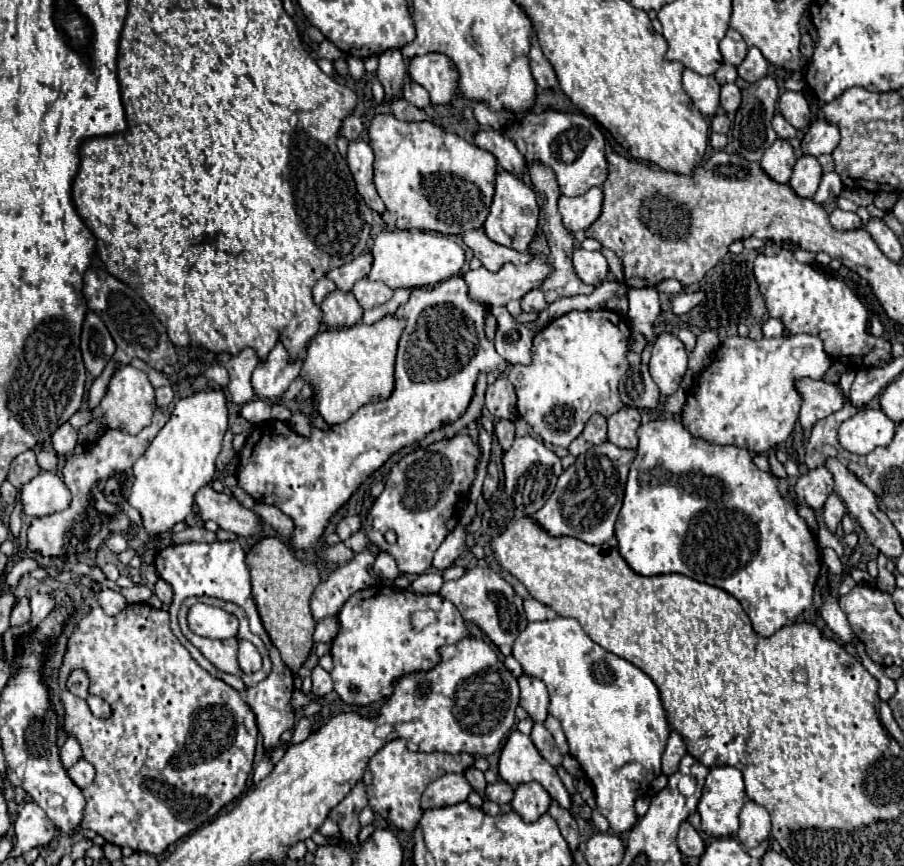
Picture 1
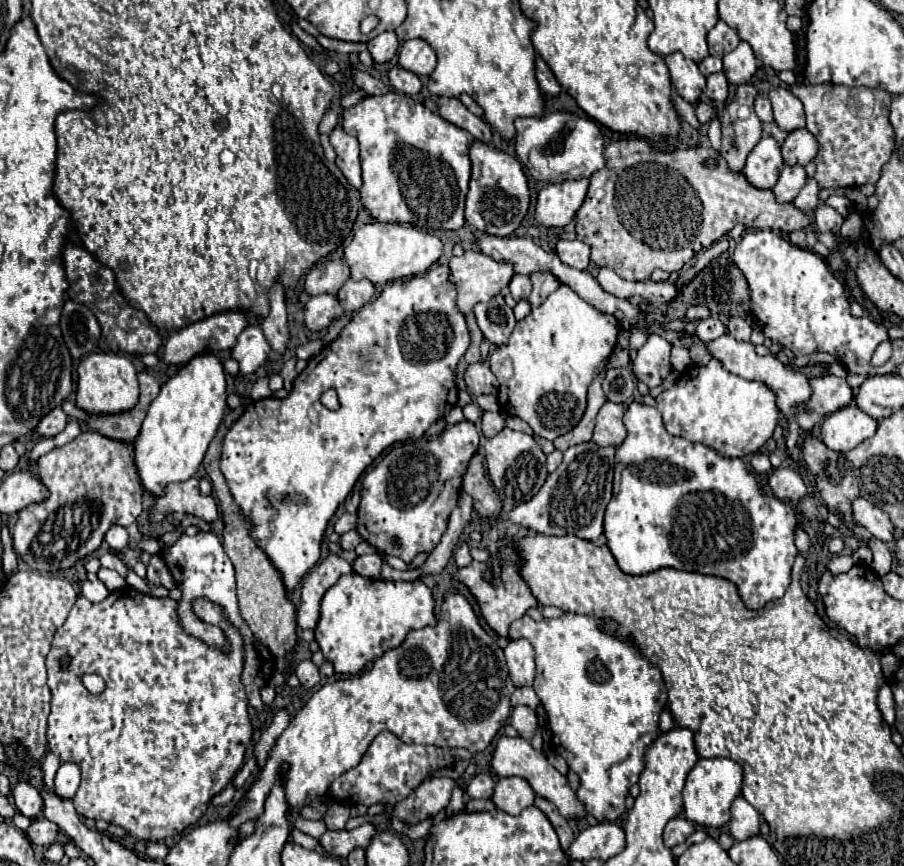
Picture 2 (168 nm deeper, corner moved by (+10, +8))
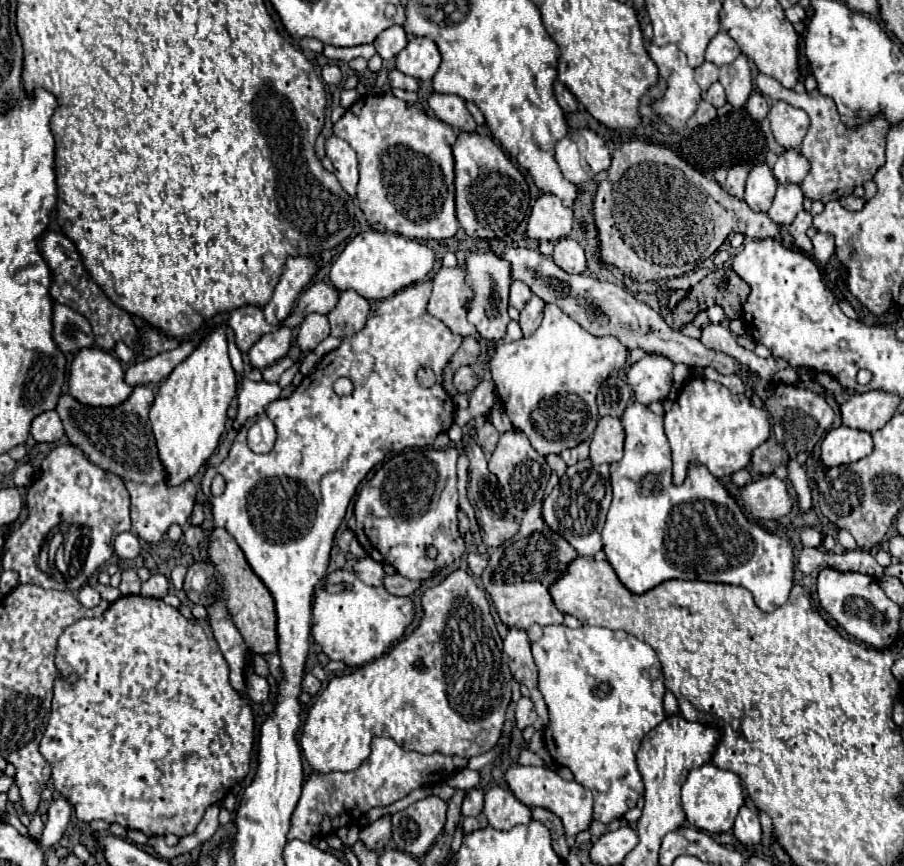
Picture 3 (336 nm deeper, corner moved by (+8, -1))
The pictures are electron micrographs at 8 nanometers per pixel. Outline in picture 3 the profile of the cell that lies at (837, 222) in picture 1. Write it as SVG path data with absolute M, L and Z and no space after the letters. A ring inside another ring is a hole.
M816 233L812 237L812 245L814 245L814 259L818 259L820 263L826 263L830 259L830 255L834 253L834 237L828 233Z

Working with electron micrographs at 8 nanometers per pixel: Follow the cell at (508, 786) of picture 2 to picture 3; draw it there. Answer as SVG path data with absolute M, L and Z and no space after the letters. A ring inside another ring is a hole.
M492 787L484 795L484 811L488 819L488 825L498 831L510 831L516 825L530 823L530 809L520 803L512 791L506 791L502 787Z

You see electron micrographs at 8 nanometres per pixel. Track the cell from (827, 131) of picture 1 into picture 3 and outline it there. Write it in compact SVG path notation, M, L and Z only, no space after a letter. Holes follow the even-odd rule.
M790 149L786 153L782 153L772 169L774 177L778 183L782 181L790 181L790 183L802 183L802 179L808 175L810 171L810 163L806 157L800 155L800 151Z

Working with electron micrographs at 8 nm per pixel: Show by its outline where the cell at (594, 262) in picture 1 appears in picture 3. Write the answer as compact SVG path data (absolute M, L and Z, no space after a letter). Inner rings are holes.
M570 237L558 239L558 243L554 245L554 263L562 267L566 273L584 273L586 271L584 249L578 245L578 241Z

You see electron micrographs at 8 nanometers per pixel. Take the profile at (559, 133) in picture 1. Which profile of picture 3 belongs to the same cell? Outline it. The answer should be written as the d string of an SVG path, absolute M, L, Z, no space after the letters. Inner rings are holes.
M590 129L570 131L556 143L556 163L568 181L582 185L610 167L610 149Z

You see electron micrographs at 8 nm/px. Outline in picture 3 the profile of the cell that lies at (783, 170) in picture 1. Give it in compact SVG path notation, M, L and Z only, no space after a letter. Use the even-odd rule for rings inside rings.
M758 163L750 169L744 201L748 203L748 207L752 211L764 211L766 213L770 209L770 201L774 199L776 185L778 183L776 183L770 167L766 163Z

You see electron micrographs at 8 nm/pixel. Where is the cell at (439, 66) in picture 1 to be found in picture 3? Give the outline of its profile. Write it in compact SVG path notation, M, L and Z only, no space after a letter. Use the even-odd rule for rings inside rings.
M412 37L396 55L396 67L418 81L430 81L440 67L440 51L430 37Z

